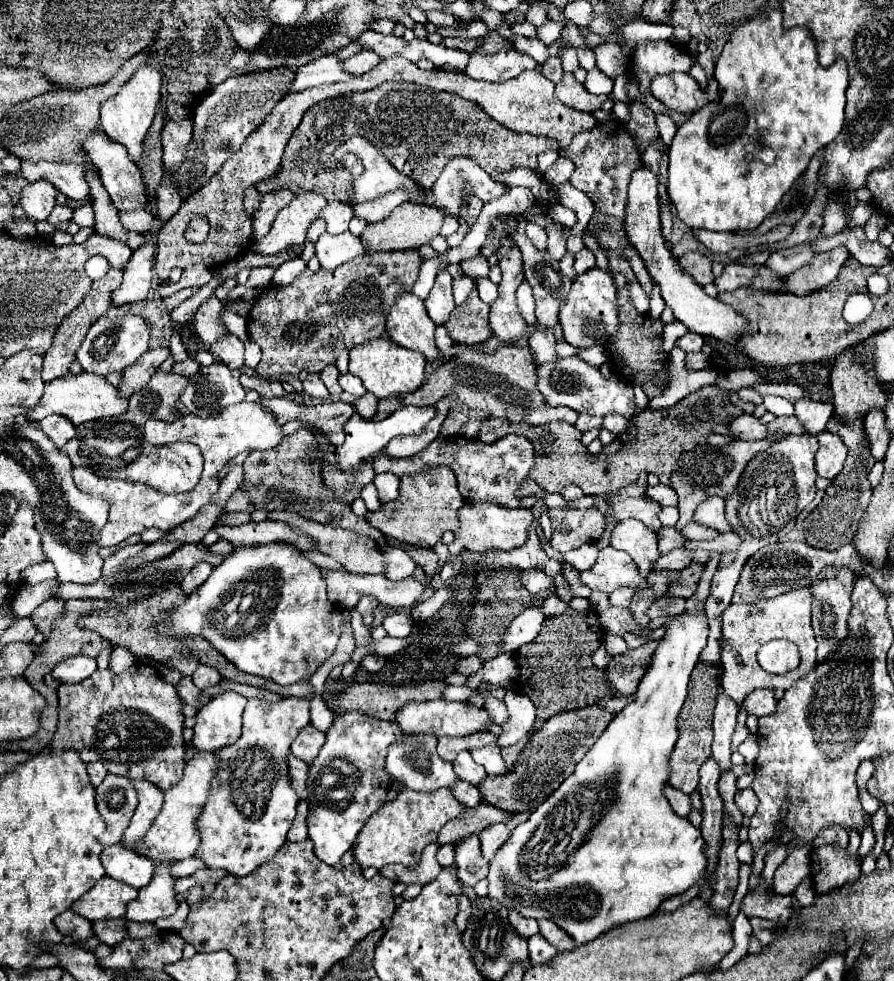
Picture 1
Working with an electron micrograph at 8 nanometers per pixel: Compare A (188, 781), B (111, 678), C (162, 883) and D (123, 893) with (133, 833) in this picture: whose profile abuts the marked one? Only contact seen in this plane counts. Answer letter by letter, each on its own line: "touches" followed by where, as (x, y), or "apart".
A: touches (152, 822)
B: touches (151, 782)
C: apart
D: apart

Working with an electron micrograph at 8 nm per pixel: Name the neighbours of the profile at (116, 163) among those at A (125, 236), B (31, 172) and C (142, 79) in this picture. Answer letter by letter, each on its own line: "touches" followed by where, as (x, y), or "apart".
A: touches (107, 191)
B: touches (92, 163)
C: touches (118, 143)

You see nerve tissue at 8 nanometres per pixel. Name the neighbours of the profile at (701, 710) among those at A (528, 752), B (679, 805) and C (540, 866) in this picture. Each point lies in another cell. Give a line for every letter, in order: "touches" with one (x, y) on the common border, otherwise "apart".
A: apart
B: touches (678, 789)
C: touches (676, 722)

